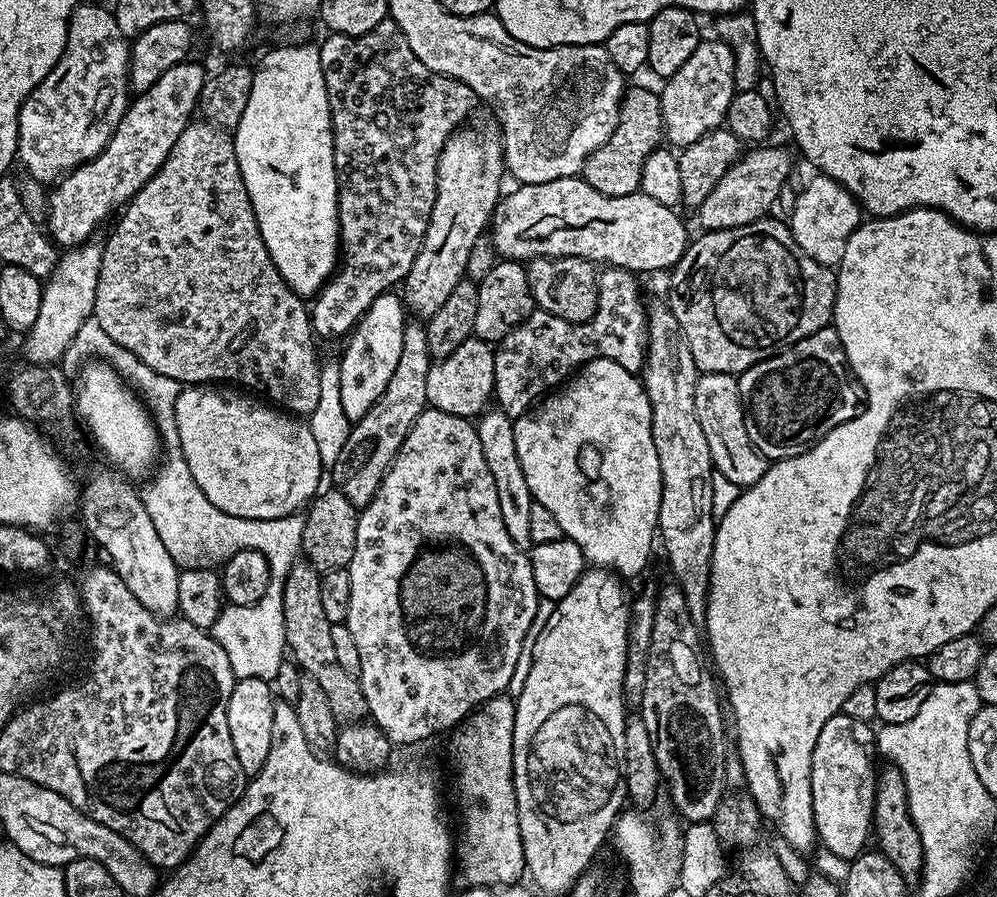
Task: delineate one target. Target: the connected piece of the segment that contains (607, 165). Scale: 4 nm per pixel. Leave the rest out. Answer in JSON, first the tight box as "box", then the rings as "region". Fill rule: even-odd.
{"box":[582,87,665,196],"region":[[[629,87],[620,99],[620,113],[614,134],[590,158],[586,158],[582,179],[594,186],[598,194],[607,196],[625,196],[640,191],[642,165],[655,148],[661,147],[665,139],[662,122],[662,106],[659,95],[648,88]]]}

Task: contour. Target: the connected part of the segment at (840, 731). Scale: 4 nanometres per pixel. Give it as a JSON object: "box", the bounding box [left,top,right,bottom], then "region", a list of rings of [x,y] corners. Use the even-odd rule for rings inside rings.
{"box":[810,714,878,862],"region":[[[841,714],[822,726],[814,746],[810,782],[816,835],[825,850],[843,862],[851,862],[865,851],[864,842],[872,832],[878,768],[872,765],[874,732],[870,729],[868,724]]]}

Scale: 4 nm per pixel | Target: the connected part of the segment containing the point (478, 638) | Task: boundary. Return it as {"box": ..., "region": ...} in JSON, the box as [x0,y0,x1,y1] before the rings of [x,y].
{"box":[346,406,542,745],"region":[[[431,406],[425,408],[422,414],[418,414],[394,462],[388,467],[388,473],[382,478],[374,498],[357,515],[354,554],[347,569],[350,578],[350,610],[346,623],[350,634],[354,634],[354,642],[358,646],[358,658],[362,658],[358,677],[360,689],[366,698],[367,715],[373,724],[380,727],[382,734],[386,734],[392,745],[420,744],[423,740],[438,735],[439,732],[447,733],[463,725],[487,700],[509,691],[508,683],[516,676],[520,655],[523,652],[525,655],[526,641],[537,623],[536,607],[542,604],[542,600],[534,586],[529,553],[514,546],[514,540],[510,538],[510,534],[506,534],[506,522],[502,522],[502,506],[498,506],[498,490],[494,486],[494,474],[490,474],[490,469],[486,466],[486,458],[482,454],[482,442],[478,442],[476,424],[471,419],[446,414]]]}

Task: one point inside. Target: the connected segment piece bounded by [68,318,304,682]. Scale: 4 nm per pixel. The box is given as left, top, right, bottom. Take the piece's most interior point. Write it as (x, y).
(197, 535)

